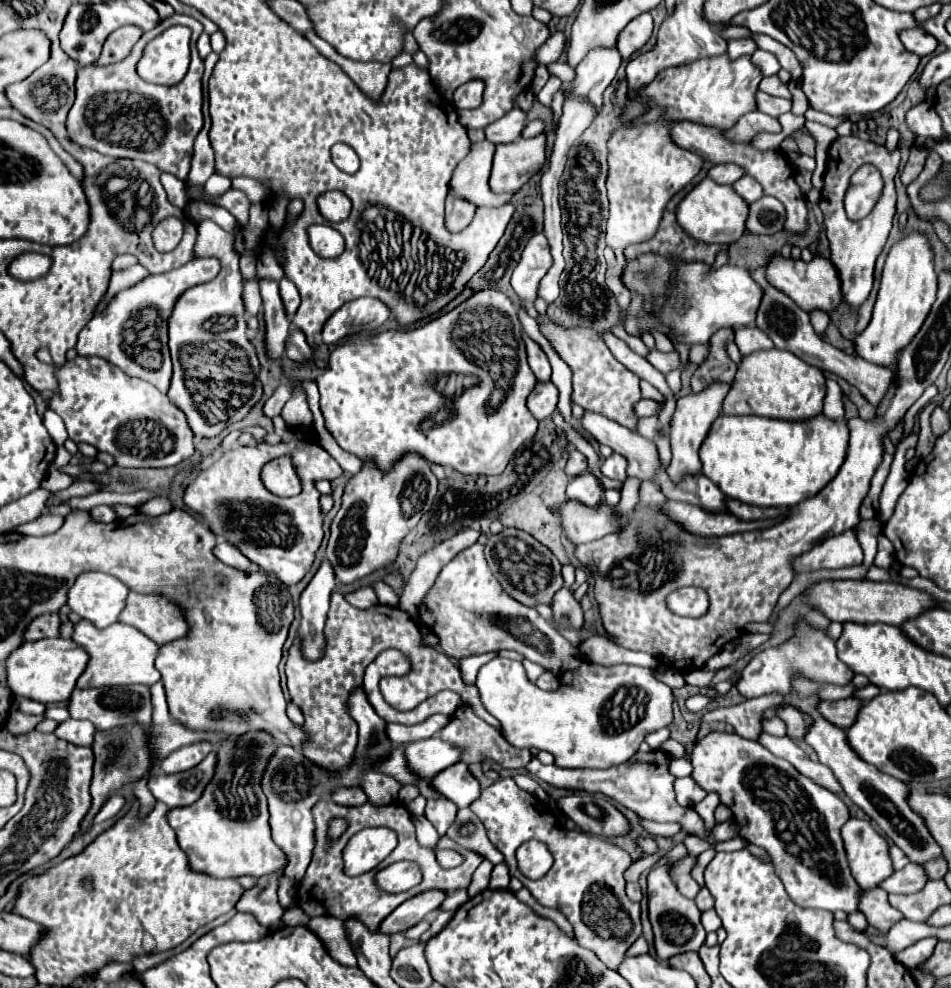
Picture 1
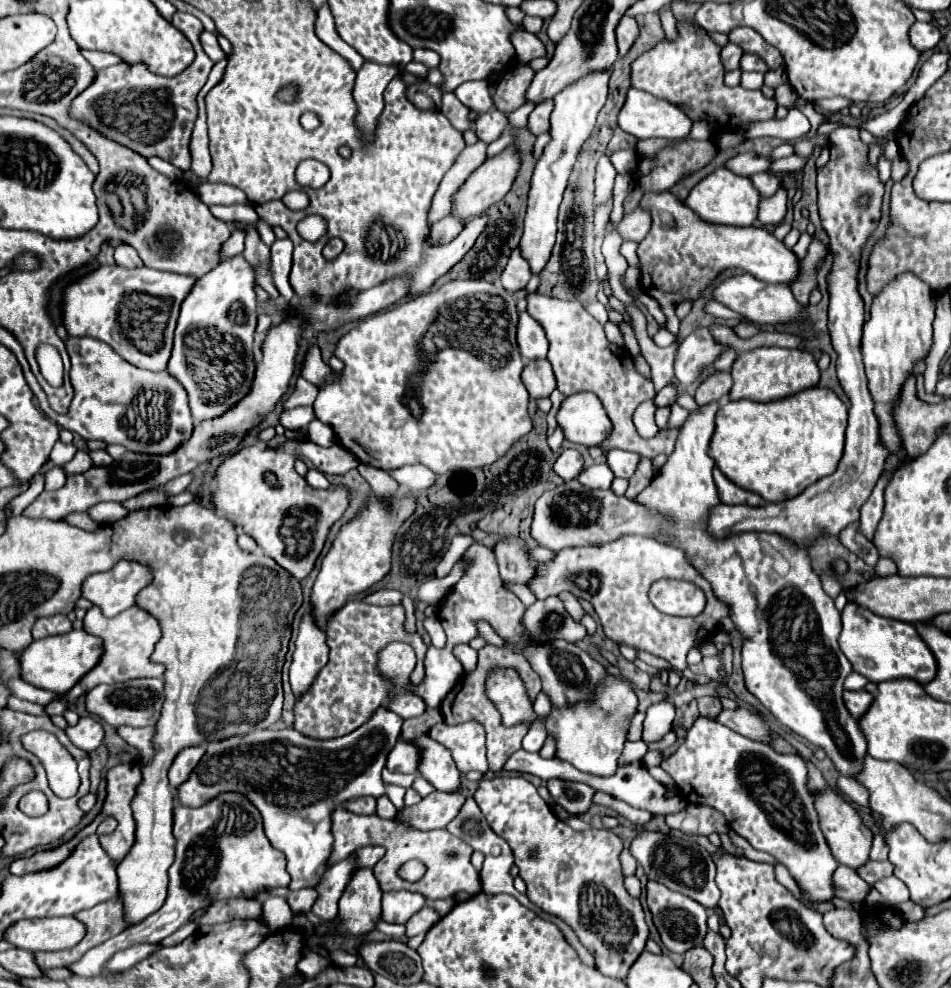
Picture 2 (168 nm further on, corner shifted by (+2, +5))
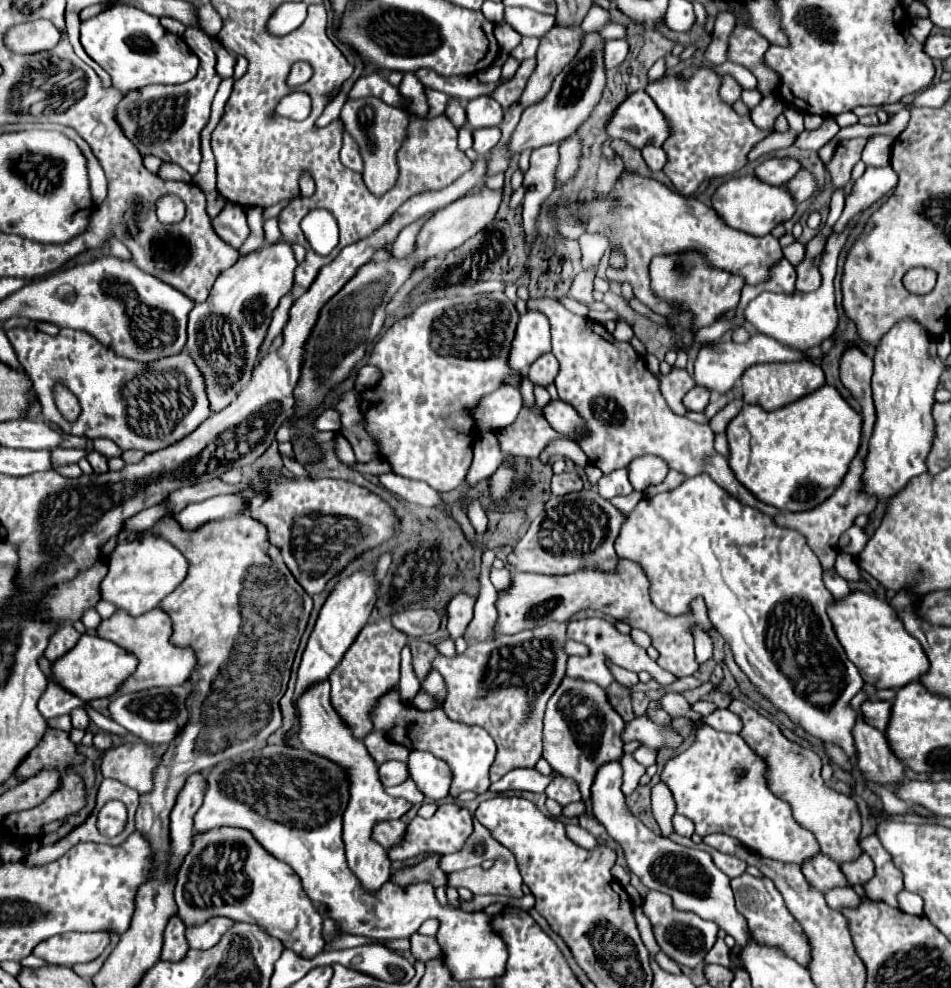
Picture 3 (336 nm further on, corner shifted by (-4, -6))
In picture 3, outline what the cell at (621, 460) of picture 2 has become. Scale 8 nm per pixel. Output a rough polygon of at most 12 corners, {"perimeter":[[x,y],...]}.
{"perimeter":[[641,457],[629,465],[635,491],[661,483],[669,465],[659,457]]}

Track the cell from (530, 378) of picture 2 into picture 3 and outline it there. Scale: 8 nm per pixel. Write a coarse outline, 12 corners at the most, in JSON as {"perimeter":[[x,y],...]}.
{"perimeter":[[545,353],[531,365],[529,379],[547,387],[555,381],[559,363]]}

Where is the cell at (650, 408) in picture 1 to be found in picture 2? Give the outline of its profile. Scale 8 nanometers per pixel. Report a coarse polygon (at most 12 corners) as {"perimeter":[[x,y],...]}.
{"perimeter":[[665,386],[655,394],[657,408],[675,402],[677,396],[673,386]]}

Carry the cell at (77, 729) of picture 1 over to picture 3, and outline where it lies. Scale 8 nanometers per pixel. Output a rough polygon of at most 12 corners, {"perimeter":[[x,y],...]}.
{"perimeter":[[99,731],[93,739],[95,749],[109,749],[113,745],[111,733]]}

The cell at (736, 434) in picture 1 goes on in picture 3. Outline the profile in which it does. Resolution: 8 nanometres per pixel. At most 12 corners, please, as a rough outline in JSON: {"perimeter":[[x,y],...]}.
{"perimeter":[[833,385],[743,405],[729,465],[763,503],[809,511],[841,485],[863,417]]}

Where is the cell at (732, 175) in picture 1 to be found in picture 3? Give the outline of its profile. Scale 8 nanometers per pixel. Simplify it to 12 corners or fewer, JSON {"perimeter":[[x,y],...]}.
{"perimeter":[[791,157],[767,159],[755,175],[771,185],[785,185],[801,171]]}

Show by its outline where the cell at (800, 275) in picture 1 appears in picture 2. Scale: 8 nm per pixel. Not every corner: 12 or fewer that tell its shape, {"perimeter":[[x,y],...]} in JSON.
{"perimeter":[[671,192],[643,198],[641,288],[675,308],[727,268],[793,284],[801,260],[763,226],[707,224]]}

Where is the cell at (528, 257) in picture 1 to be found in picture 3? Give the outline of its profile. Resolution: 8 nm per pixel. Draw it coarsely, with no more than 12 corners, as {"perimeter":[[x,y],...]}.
{"perimeter":[[573,135],[561,147],[557,183],[571,179],[581,157],[581,143]]}

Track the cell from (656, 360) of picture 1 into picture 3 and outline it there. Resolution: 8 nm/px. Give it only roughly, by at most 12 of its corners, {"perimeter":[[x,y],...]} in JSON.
{"perimeter":[[769,335],[719,341],[695,361],[695,383],[727,393],[757,363],[807,355]]}

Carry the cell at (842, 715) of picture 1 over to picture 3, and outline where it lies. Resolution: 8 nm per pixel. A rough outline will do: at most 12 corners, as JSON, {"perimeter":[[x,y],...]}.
{"perimeter":[[867,699],[861,705],[865,721],[885,731],[891,703]]}

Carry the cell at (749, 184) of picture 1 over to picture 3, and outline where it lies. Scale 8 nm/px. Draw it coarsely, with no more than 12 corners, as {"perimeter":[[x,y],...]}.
{"perimeter":[[801,169],[785,187],[795,199],[807,201],[817,191],[817,179]]}

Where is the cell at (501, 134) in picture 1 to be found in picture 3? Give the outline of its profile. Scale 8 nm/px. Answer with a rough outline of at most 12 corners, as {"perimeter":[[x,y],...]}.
{"perimeter":[[499,127],[475,129],[473,149],[489,153],[501,139]]}

